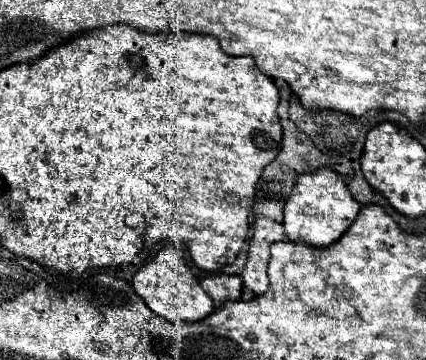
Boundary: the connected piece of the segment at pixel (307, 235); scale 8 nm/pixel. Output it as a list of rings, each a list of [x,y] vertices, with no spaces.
[[[332,169],[304,173],[296,179],[296,187],[284,207],[286,235],[294,243],[312,247],[330,247],[336,243],[360,213],[360,203],[346,191],[344,181]]]

